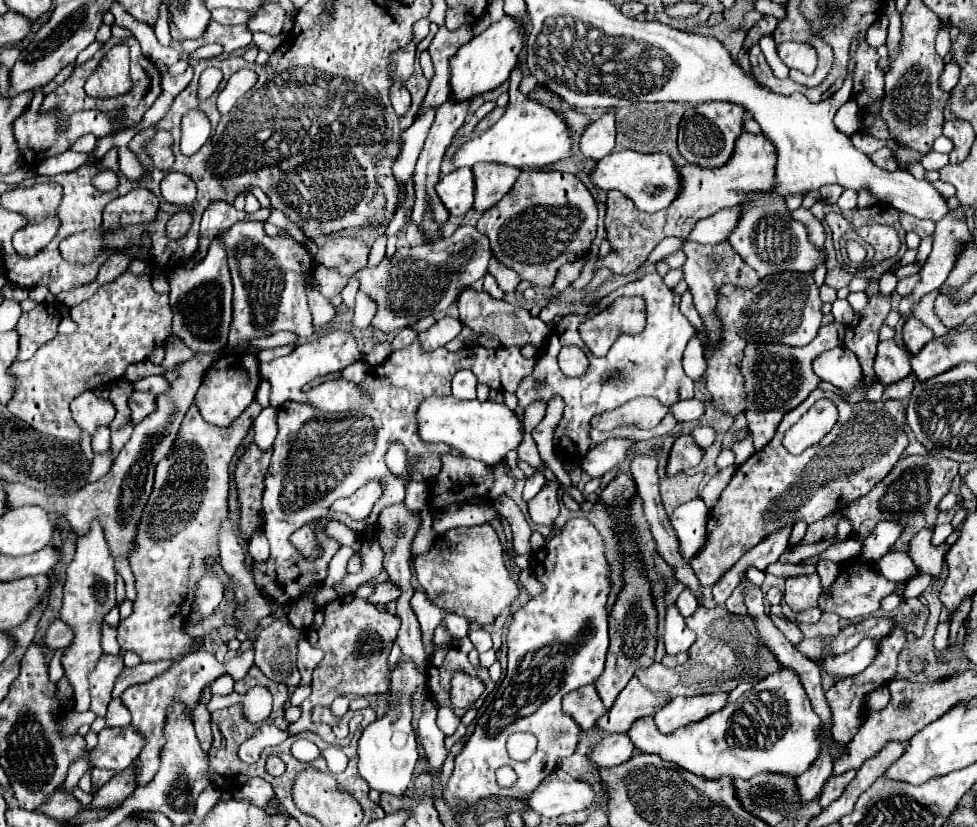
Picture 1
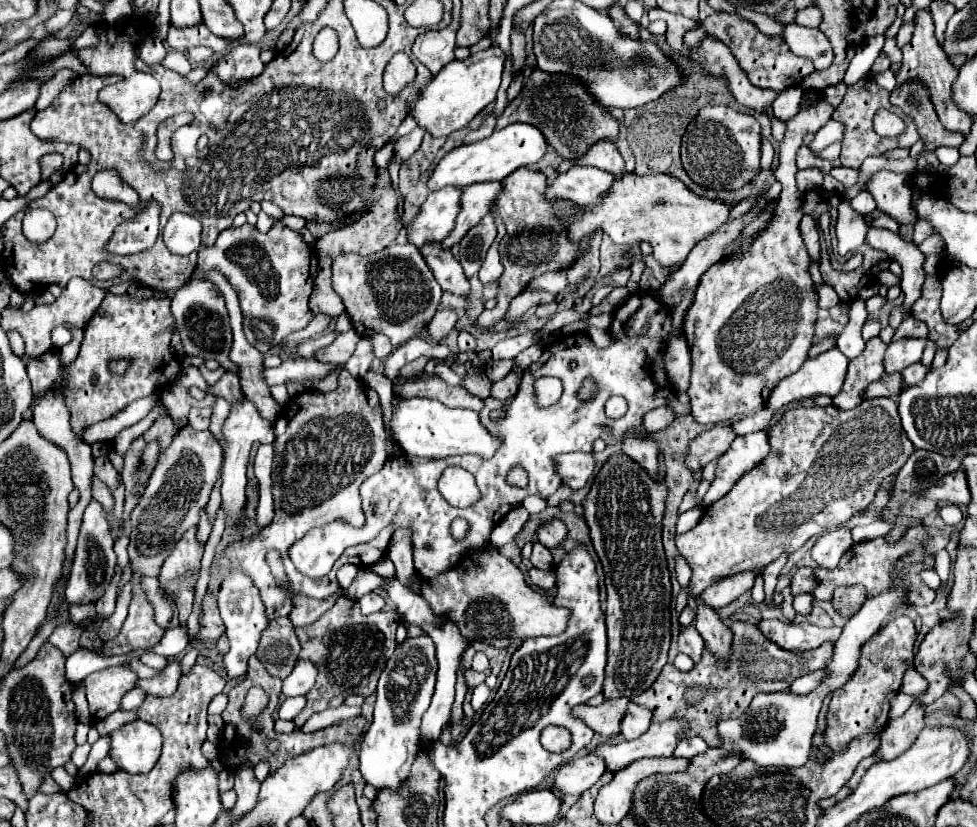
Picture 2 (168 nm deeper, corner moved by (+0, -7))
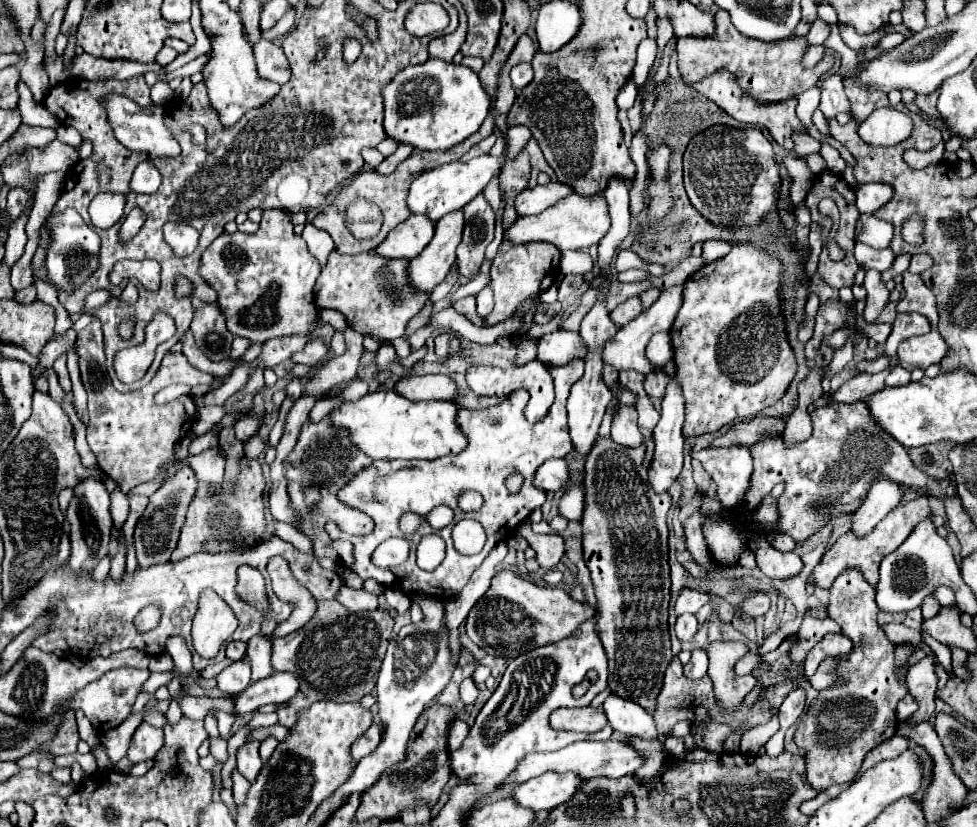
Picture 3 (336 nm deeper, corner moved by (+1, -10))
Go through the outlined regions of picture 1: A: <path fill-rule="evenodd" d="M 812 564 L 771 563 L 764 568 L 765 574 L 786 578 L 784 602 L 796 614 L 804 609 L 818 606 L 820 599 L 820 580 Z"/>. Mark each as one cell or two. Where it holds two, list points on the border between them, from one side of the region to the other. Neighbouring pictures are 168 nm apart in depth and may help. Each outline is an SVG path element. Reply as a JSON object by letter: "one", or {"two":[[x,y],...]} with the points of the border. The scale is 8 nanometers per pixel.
{"A":{"two":[[815,574],[808,573],[806,575],[790,576],[787,579]]}}

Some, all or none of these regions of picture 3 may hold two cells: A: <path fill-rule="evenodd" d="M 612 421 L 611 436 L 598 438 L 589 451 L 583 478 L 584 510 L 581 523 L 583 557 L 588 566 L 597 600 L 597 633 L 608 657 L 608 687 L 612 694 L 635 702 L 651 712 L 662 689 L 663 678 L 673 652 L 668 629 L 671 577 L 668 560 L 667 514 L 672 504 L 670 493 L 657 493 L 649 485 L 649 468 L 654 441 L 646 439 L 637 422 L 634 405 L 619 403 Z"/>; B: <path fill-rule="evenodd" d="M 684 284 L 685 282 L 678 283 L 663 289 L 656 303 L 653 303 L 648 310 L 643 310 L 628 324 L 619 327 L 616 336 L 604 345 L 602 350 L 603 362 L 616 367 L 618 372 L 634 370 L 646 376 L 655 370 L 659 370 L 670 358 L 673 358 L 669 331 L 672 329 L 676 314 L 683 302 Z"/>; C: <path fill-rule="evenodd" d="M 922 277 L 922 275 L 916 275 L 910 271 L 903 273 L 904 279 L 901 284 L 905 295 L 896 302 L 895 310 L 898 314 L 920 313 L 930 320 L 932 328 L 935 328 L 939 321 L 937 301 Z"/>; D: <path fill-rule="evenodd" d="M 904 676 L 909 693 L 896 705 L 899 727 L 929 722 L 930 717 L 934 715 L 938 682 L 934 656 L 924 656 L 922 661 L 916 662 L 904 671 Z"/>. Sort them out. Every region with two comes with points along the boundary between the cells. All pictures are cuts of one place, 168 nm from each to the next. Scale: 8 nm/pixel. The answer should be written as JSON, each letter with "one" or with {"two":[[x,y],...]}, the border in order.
{"A":{"two":[[609,437],[616,443],[628,447],[643,444]]},"B":{"two":[[668,332],[658,331],[646,343],[644,354],[655,369]]},"C":"one","D":{"two":[[909,693],[917,704],[917,708],[899,722]]}}

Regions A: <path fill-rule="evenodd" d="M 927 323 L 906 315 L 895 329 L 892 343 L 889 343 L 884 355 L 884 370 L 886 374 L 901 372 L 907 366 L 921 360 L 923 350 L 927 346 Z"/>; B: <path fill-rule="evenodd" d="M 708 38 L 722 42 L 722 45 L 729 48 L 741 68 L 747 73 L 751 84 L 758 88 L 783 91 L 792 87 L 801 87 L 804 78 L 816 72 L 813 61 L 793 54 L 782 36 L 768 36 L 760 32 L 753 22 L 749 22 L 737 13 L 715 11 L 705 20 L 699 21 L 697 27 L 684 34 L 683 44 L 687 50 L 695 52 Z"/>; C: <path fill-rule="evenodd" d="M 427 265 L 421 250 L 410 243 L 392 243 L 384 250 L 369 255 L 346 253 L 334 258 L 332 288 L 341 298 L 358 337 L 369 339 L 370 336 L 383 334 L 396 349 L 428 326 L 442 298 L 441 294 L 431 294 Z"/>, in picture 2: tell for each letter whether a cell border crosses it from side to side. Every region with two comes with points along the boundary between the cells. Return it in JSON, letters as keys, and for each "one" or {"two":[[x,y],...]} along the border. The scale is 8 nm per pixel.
{"A":{"two":[[927,338],[919,336],[900,337],[892,341]]},"B":"one","C":"one"}

